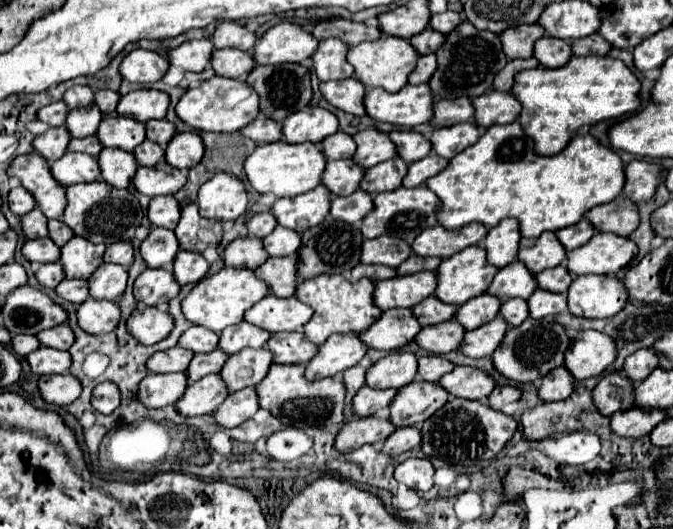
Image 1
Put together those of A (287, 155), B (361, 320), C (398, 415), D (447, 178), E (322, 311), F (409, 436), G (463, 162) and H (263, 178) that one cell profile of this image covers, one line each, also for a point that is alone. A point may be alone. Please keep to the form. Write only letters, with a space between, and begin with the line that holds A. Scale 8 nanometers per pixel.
A H
B E
C
D G
F

